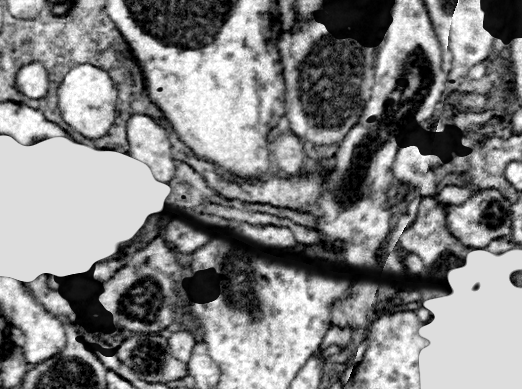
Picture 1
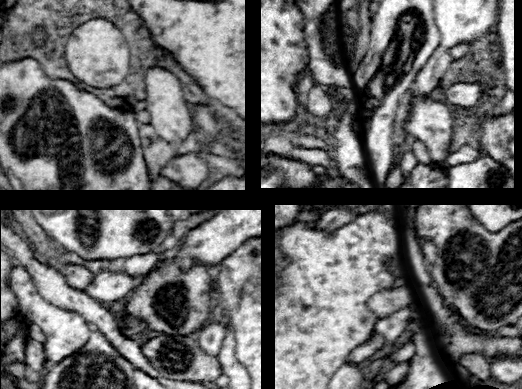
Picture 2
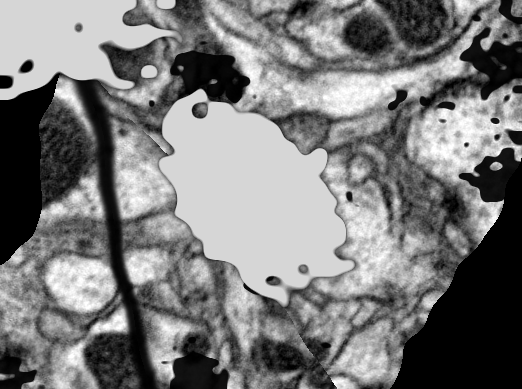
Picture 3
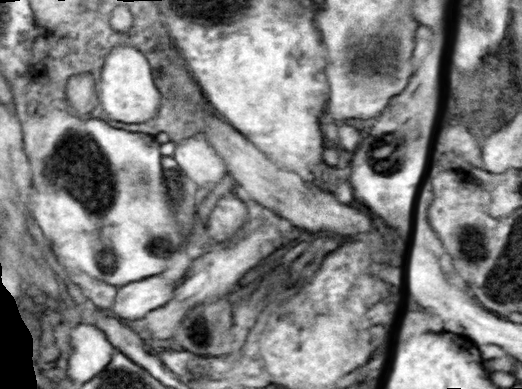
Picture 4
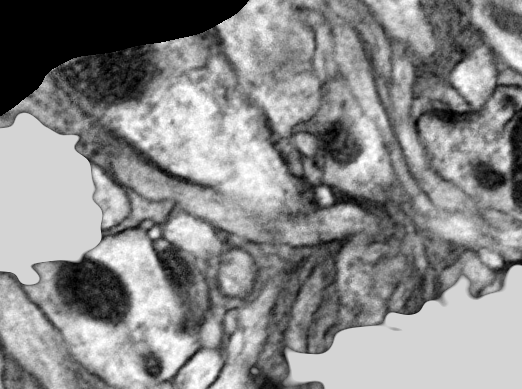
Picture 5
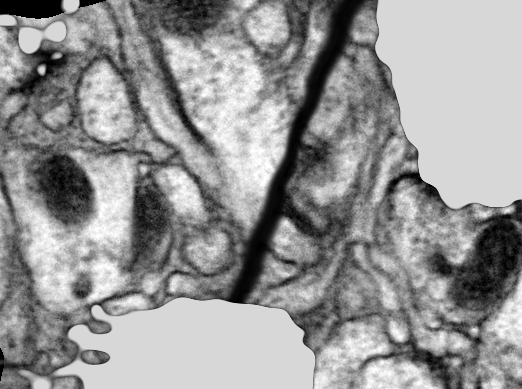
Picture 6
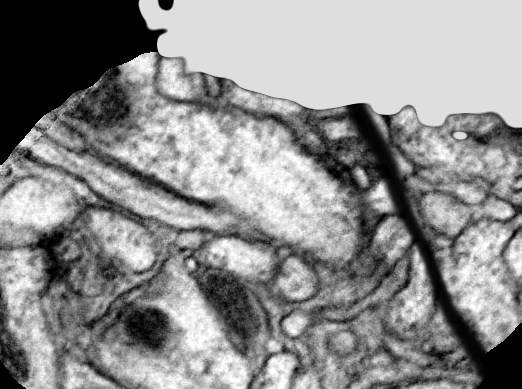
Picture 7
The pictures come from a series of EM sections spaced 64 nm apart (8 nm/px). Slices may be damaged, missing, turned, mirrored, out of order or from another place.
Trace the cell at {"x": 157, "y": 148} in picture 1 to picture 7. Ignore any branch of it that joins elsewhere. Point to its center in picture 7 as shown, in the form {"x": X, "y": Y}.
{"x": 252, "y": 260}

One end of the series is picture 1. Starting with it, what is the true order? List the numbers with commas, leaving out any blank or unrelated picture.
1, 2, 3, 4, 5, 6, 7

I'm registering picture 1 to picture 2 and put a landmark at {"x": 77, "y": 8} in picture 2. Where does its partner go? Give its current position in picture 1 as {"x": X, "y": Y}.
{"x": 71, "y": 53}

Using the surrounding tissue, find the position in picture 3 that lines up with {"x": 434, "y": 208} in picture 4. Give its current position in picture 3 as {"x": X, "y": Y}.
{"x": 314, "y": 48}

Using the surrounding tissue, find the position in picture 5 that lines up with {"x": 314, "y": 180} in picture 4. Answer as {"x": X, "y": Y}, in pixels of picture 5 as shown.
{"x": 292, "y": 197}

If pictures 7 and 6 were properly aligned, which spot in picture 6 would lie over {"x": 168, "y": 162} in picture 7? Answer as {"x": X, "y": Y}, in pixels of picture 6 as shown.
{"x": 199, "y": 80}

